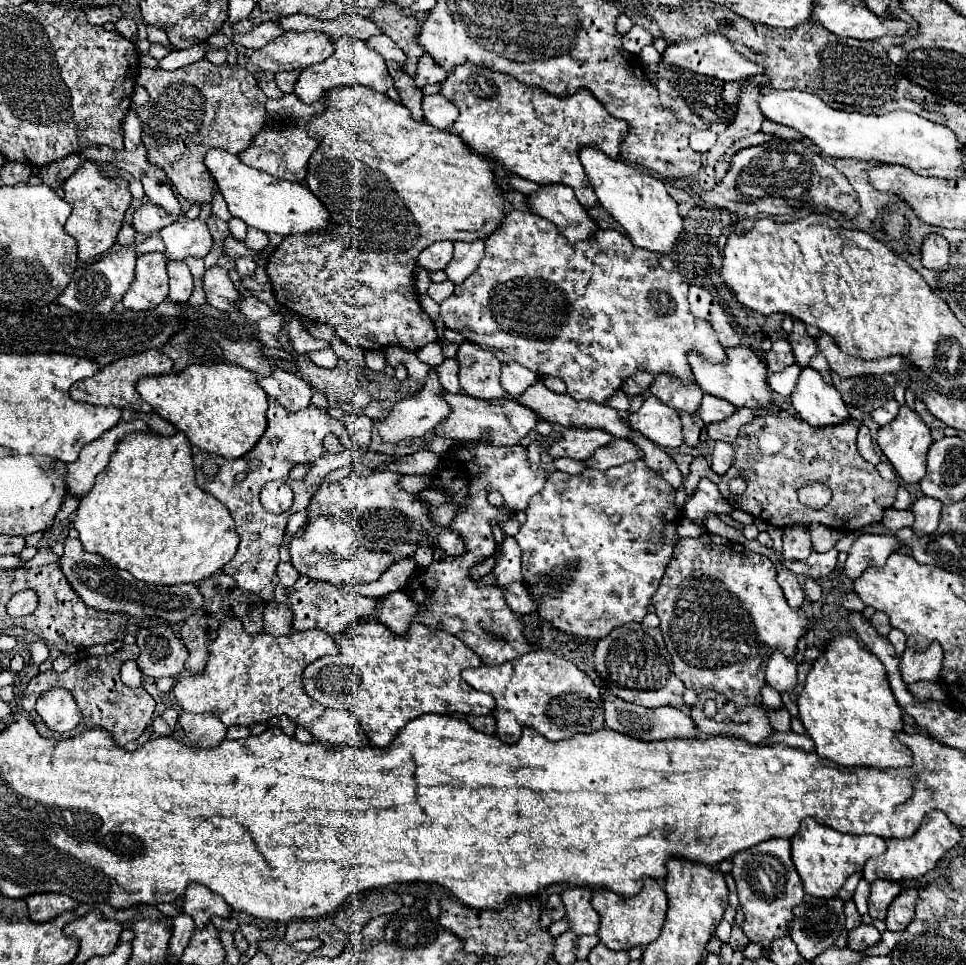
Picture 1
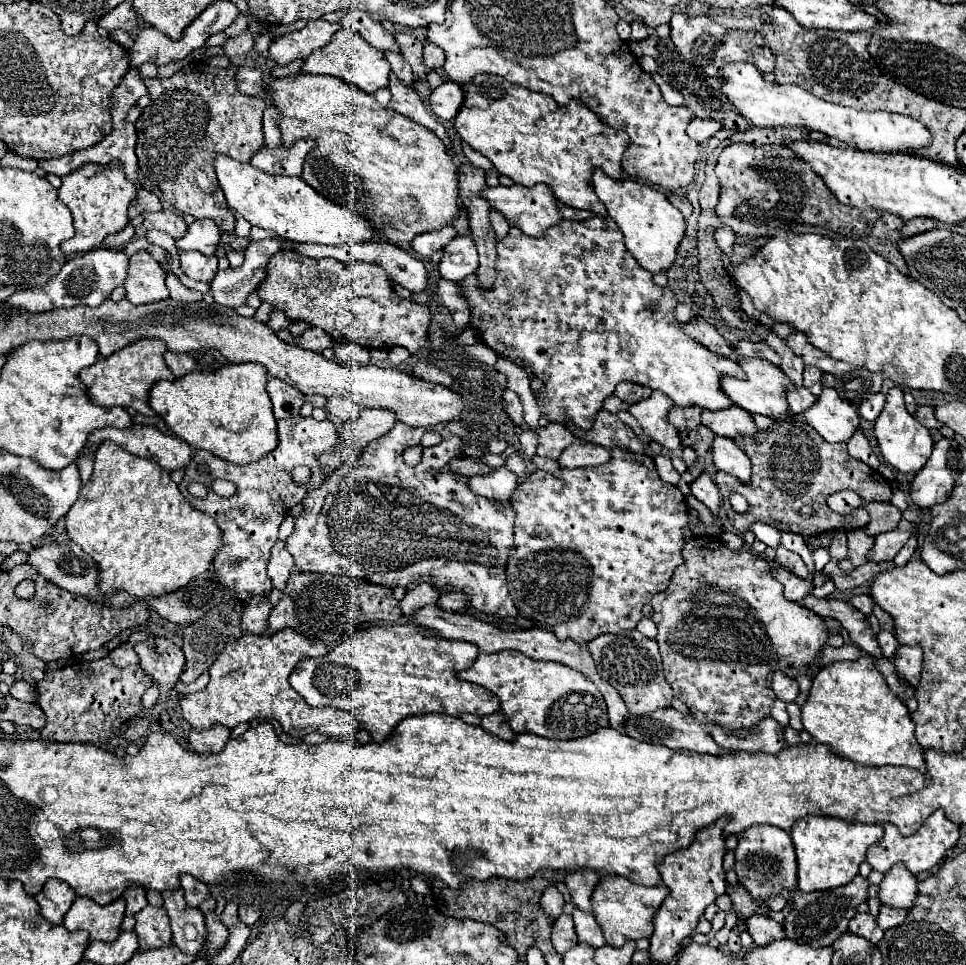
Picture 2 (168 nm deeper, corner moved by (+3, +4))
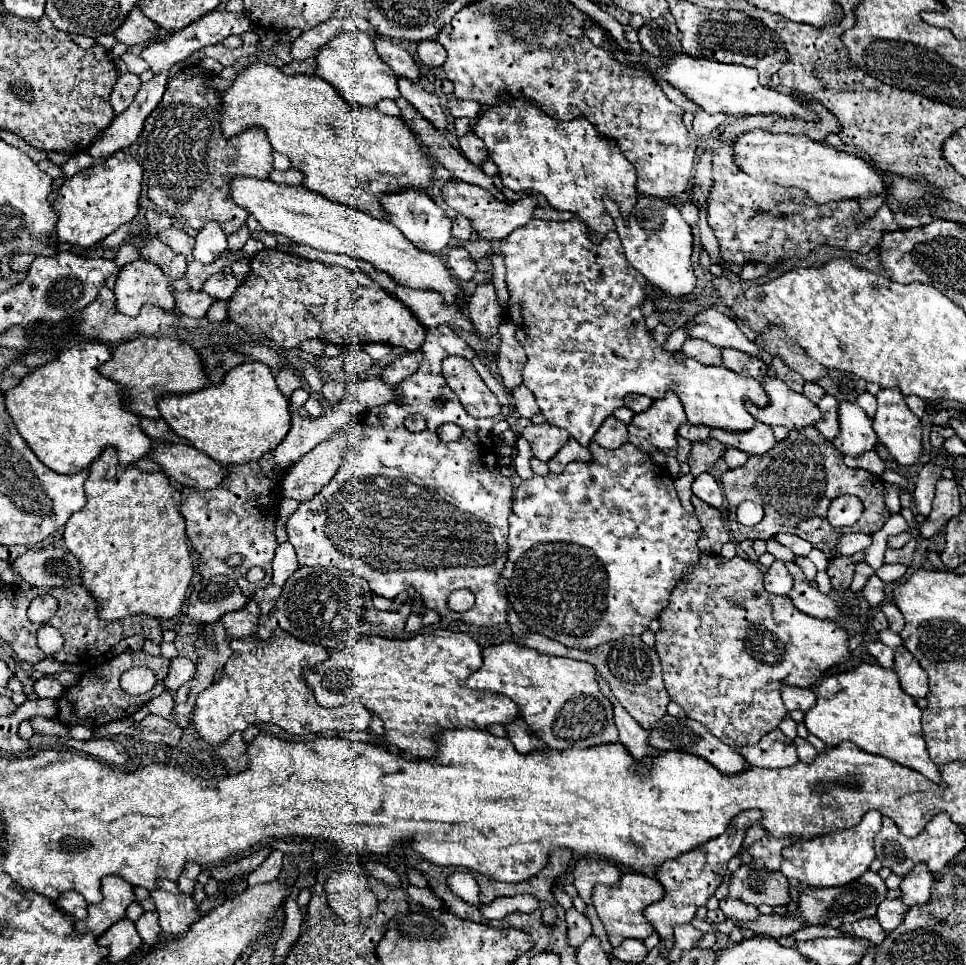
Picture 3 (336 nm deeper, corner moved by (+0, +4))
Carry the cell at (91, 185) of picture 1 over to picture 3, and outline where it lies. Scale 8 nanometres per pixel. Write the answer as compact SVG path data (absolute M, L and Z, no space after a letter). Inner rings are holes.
M126 150L114 152L106 160L106 164L100 164L98 168L86 168L86 172L78 172L78 176L66 178L58 198L54 200L54 208L58 212L58 242L68 242L84 250L92 248L96 242L100 242L138 214L140 190L142 168Z

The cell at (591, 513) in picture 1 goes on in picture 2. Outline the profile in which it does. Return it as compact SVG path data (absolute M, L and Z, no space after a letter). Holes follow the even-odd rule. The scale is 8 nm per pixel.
M621 448L611 450L611 460L597 466L597 468L559 468L555 472L543 472L535 470L527 480L523 480L517 490L513 492L513 508L517 512L515 526L513 526L513 548L515 558L509 558L507 562L507 584L509 594L515 600L515 606L521 616L529 618L535 626L553 632L559 640L573 640L577 644L587 644L589 640L601 636L601 634L615 634L619 630L631 630L637 626L637 622L643 618L643 606L651 602L651 598L663 590L667 590L669 580L675 572L675 568L683 562L681 550L685 544L685 528L687 528L687 502L685 496L677 486L671 486L663 482L655 470L653 460L647 456L637 456L635 452L627 452Z

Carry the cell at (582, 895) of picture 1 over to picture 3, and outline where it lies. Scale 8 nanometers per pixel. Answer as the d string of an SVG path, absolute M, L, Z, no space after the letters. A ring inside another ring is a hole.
M582 858L578 860L574 868L574 886L578 890L578 896L586 902L592 904L592 888L596 884L614 884L620 878L620 868L610 864L608 860L588 860Z

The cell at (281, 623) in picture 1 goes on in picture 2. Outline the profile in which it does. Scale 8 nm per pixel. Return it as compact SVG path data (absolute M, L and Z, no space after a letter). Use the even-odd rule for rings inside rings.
M253 596L241 614L241 630L251 634L265 634L267 632L267 618L271 612L271 604L267 596Z

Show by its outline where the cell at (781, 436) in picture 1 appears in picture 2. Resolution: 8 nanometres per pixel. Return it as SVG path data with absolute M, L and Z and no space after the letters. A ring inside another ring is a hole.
M797 416L781 418L773 424L771 430L759 430L753 438L735 438L735 444L749 456L753 464L751 482L745 484L727 472L715 474L715 484L719 486L719 492L723 496L723 508L727 512L727 518L735 534L745 534L747 530L751 530L753 522L763 522L781 532L795 532L805 538L819 536L831 530L865 528L869 522L869 514L865 508L857 508L851 516L831 514L825 502L827 496L839 490L853 490L863 498L863 502L891 500L891 494L893 494L891 484L887 484L887 480L879 472L851 458L847 454L847 444L825 442L805 420L801 418L797 420ZM731 492L739 492L741 496L747 498L749 514L741 516L731 508L729 504ZM803 504L813 506L817 514L809 520L803 520L799 516L799 508Z

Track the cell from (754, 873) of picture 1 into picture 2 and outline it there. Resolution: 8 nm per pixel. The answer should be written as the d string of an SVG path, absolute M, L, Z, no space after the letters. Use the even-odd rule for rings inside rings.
M755 826L745 830L739 836L739 846L735 850L735 872L739 876L739 882L747 888L747 892L753 896L753 900L761 906L763 914L767 906L763 904L763 898L777 896L781 890L793 890L797 888L797 862L795 862L795 848L791 842L791 836L787 830L779 830L775 826Z

